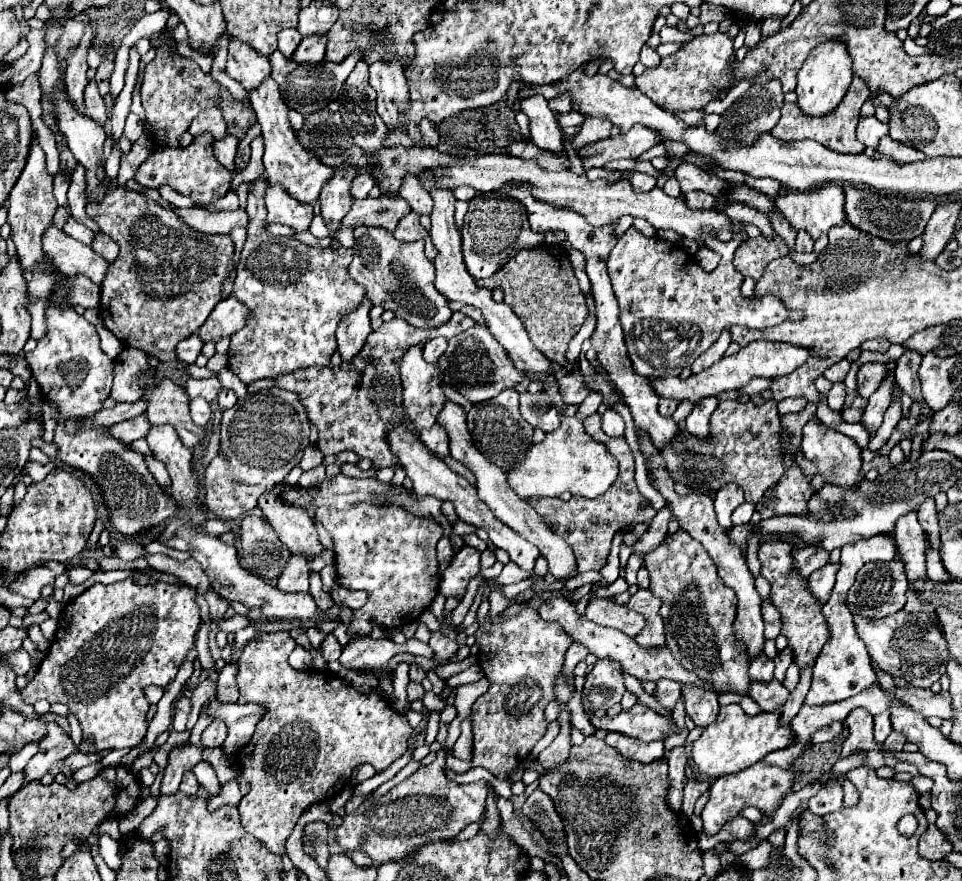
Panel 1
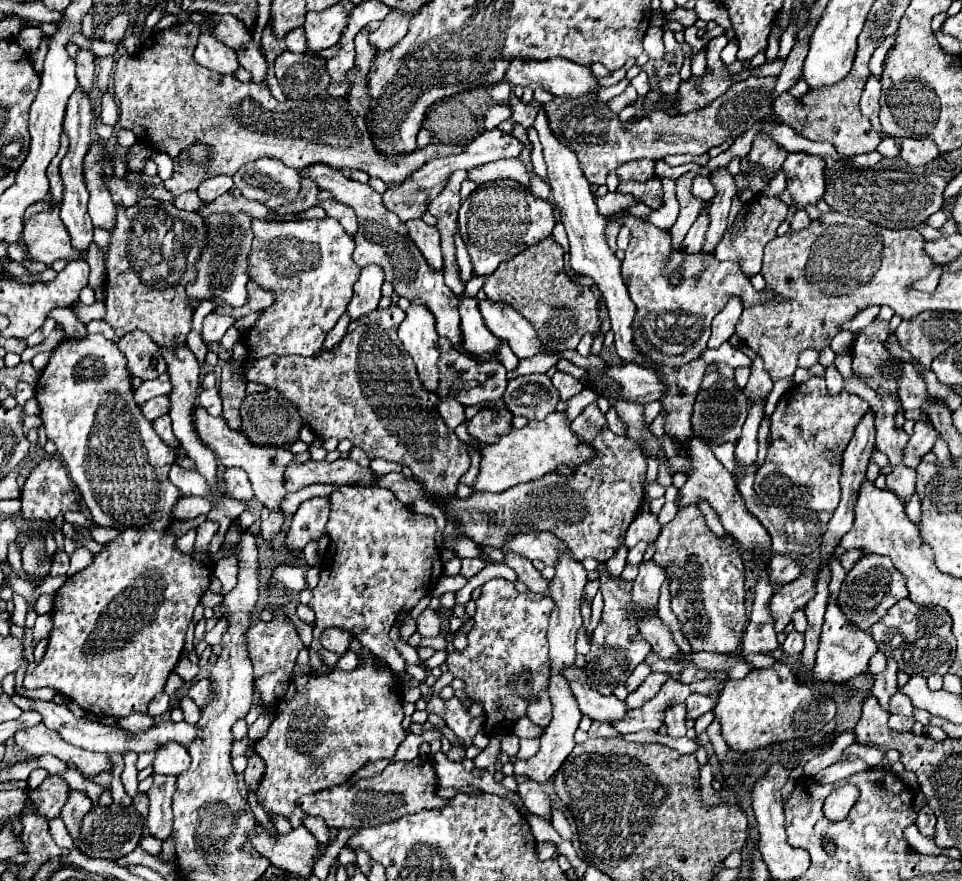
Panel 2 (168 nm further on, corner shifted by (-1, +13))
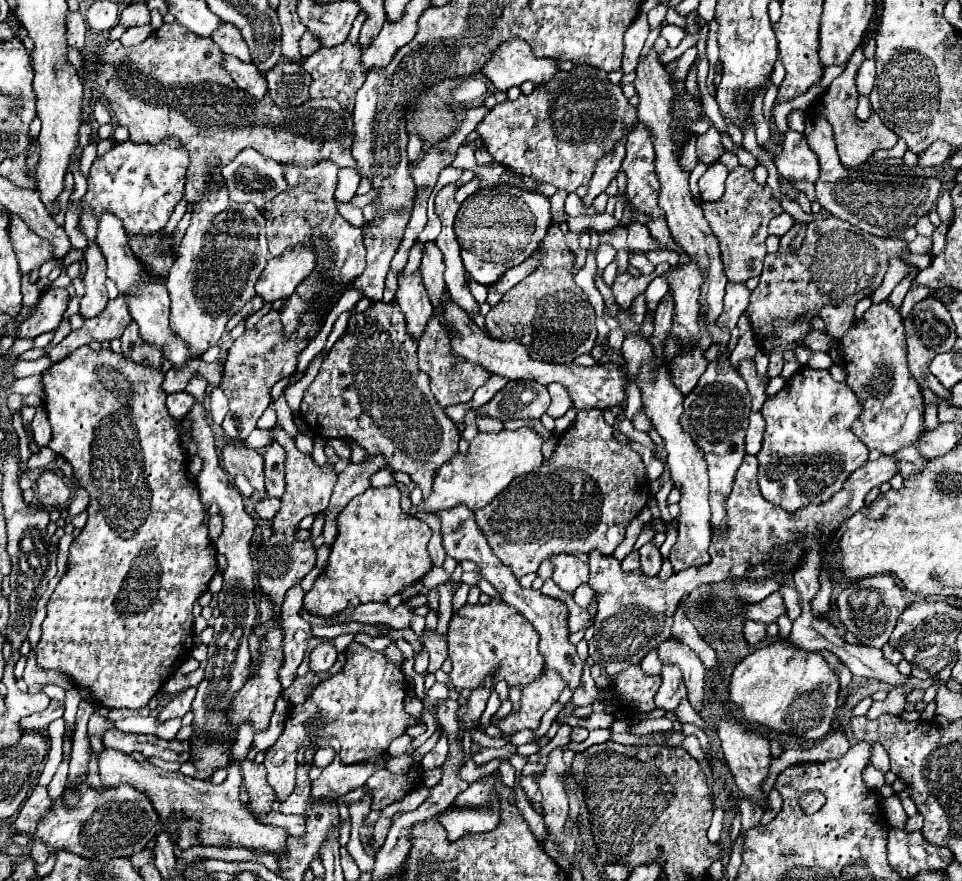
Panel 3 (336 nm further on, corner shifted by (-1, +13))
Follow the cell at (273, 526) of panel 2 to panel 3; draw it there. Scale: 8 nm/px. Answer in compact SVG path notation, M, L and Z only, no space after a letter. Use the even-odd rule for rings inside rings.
M264 498L256 506L256 514L262 518L272 518L274 514L278 514L278 510L280 510L280 500L276 500L276 498Z

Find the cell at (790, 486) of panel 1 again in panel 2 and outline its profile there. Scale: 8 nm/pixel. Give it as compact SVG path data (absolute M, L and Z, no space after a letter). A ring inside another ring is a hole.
M818 376L792 386L782 394L772 414L772 444L764 464L756 472L756 494L774 506L834 512L840 502L840 458L854 428L868 410L868 402L846 390L832 396L824 378Z

